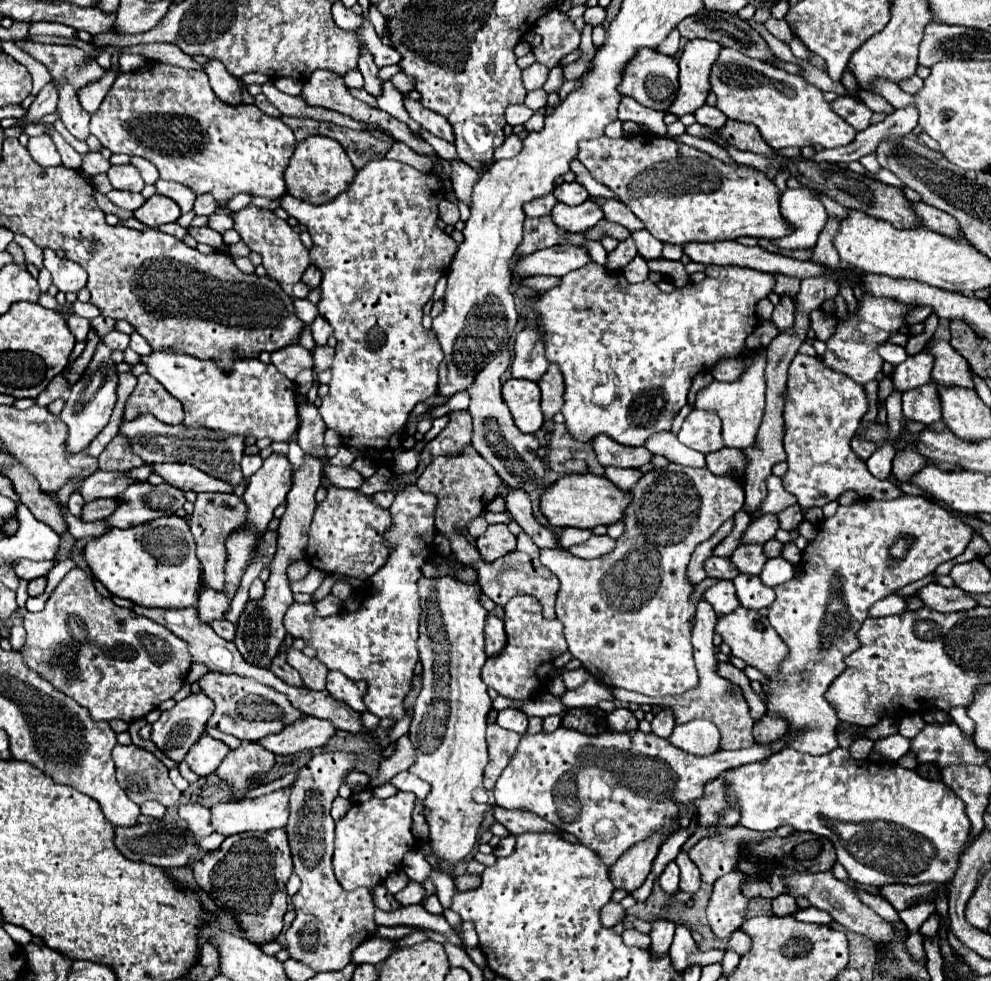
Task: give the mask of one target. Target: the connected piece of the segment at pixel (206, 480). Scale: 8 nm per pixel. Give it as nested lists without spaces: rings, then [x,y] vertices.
[[[157,464],[157,466],[153,466],[153,472],[183,492],[187,492],[187,490],[193,490],[193,492],[231,492],[237,496],[241,496],[245,492],[245,482],[241,486],[233,488],[227,482],[211,478],[205,472],[201,472],[199,468],[189,466],[189,464]]]

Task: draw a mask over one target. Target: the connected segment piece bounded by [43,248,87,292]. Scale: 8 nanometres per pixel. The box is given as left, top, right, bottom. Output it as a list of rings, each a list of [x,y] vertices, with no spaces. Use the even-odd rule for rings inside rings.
[[[43,250],[45,252],[45,268],[53,276],[53,284],[61,292],[79,292],[81,288],[87,286],[87,272],[73,260],[59,258],[53,250]]]

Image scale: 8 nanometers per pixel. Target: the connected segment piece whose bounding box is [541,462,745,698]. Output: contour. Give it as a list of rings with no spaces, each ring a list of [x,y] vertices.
[[[669,462],[665,468],[655,468],[655,470],[647,472],[647,474],[643,474],[641,480],[631,488],[631,502],[625,508],[625,516],[623,516],[625,532],[623,532],[621,538],[617,538],[617,544],[615,544],[615,548],[609,554],[603,554],[601,558],[593,558],[593,560],[583,560],[583,558],[577,558],[577,556],[569,554],[563,548],[545,548],[545,550],[541,550],[541,562],[557,578],[561,578],[561,590],[557,594],[557,606],[555,608],[557,608],[557,618],[565,626],[565,640],[567,640],[569,652],[577,660],[581,660],[581,664],[595,678],[599,678],[603,684],[607,684],[607,686],[621,686],[625,690],[633,690],[633,692],[639,692],[639,694],[645,694],[645,696],[651,696],[651,698],[657,698],[657,696],[679,696],[679,694],[685,694],[687,690],[691,690],[693,686],[697,686],[699,674],[697,674],[697,666],[693,662],[691,626],[689,626],[689,620],[695,614],[695,604],[689,602],[693,584],[685,582],[685,568],[689,564],[689,558],[691,558],[693,550],[701,542],[709,540],[727,518],[735,516],[735,512],[741,510],[743,504],[745,504],[745,492],[739,486],[739,482],[731,480],[731,476],[715,476],[709,468],[687,468],[687,466],[677,466],[675,462],[673,464]]]

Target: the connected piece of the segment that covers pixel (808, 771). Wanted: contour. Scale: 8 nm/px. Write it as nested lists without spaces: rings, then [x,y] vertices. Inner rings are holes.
[[[785,748],[761,762],[753,762],[753,764],[745,764],[745,766],[737,766],[737,768],[729,768],[727,772],[721,774],[723,776],[723,790],[725,790],[725,798],[729,802],[729,806],[733,806],[739,814],[741,814],[741,826],[745,828],[753,828],[753,830],[775,830],[779,826],[793,826],[795,830],[801,832],[813,832],[819,836],[827,836],[835,850],[837,850],[837,862],[843,864],[843,868],[847,870],[849,878],[859,882],[859,884],[869,884],[869,886],[883,886],[883,884],[927,884],[927,882],[949,882],[955,876],[957,870],[957,862],[959,862],[959,854],[965,848],[967,840],[969,840],[969,832],[971,832],[971,824],[969,818],[965,814],[965,806],[963,802],[953,794],[953,790],[949,790],[949,786],[945,786],[943,782],[935,782],[935,780],[927,780],[923,776],[919,776],[915,770],[905,770],[897,764],[883,764],[883,762],[875,762],[875,760],[855,760],[851,758],[849,750],[837,748],[825,756],[809,756],[791,748]]]

